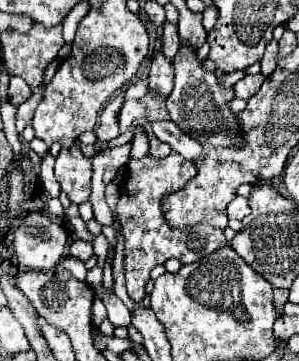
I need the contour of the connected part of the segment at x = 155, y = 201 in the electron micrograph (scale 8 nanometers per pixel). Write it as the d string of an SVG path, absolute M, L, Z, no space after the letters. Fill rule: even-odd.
M171 151L165 159L143 157L139 161L131 159L127 163L125 181L121 185L121 199L117 203L117 217L123 225L125 237L125 277L127 277L127 293L133 301L143 301L145 283L149 281L149 273L155 265L165 263L175 257L181 263L193 263L221 247L227 245L223 231L215 227L187 227L183 231L175 231L167 227L161 213L163 195L183 187L187 179L195 175L195 165L177 151Z

